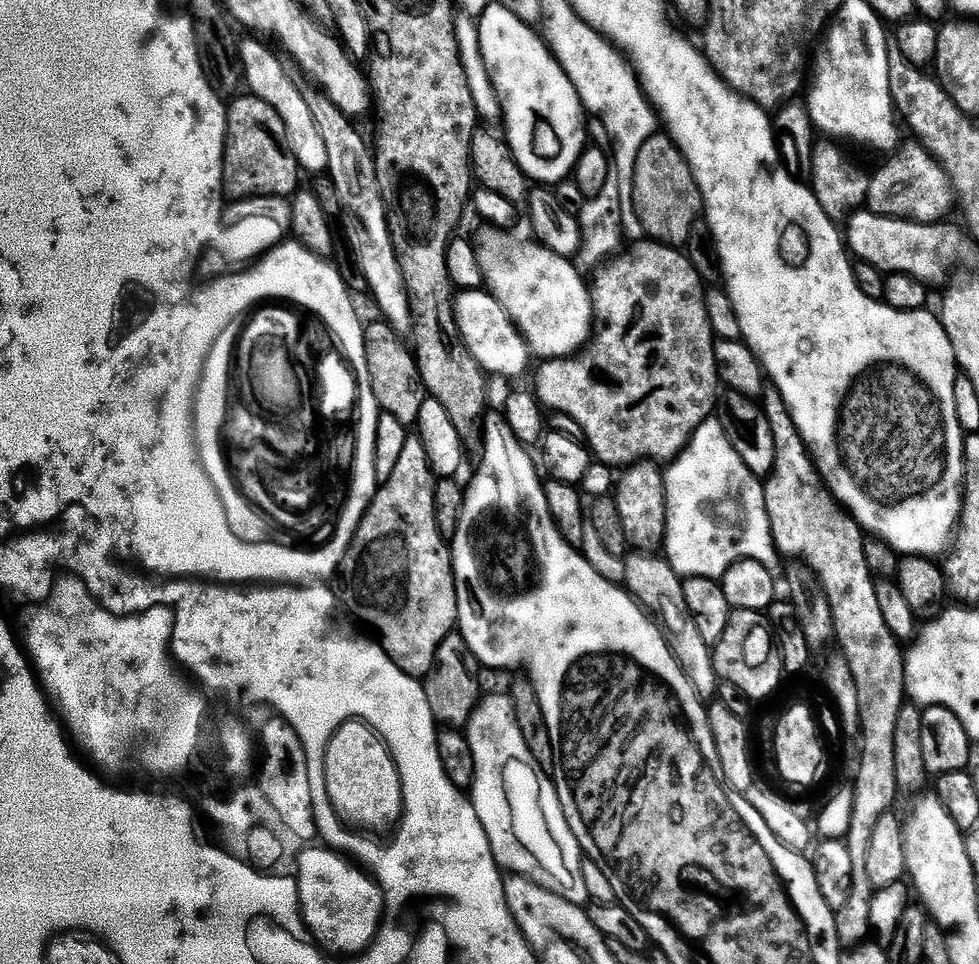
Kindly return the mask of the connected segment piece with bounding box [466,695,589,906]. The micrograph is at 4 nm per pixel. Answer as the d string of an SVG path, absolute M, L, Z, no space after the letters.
M485 695L476 705L476 713L468 722L466 729L468 748L472 751L472 764L476 767L476 781L472 784L470 799L472 812L478 819L479 827L486 830L486 838L490 842L490 850L494 854L497 865L505 873L514 876L525 876L547 891L566 898L571 904L587 905L588 880L580 869L582 853L578 838L574 838L573 825L567 815L560 816L560 808L556 804L544 804L544 784L542 773L532 760L530 750L526 746L526 738L522 738L522 730L516 721L516 711L507 695Z

